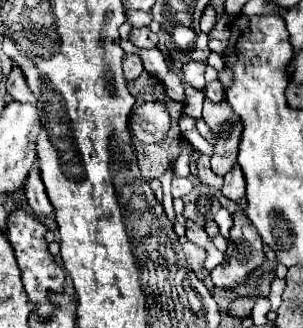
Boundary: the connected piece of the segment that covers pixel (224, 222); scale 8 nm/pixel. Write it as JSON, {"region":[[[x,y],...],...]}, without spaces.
{"region":[[[221,209],[221,211],[215,215],[215,223],[219,225],[221,235],[223,235],[225,239],[229,239],[229,231],[231,231],[231,227],[233,227],[233,217],[231,217],[231,213],[229,213],[227,209]]]}

